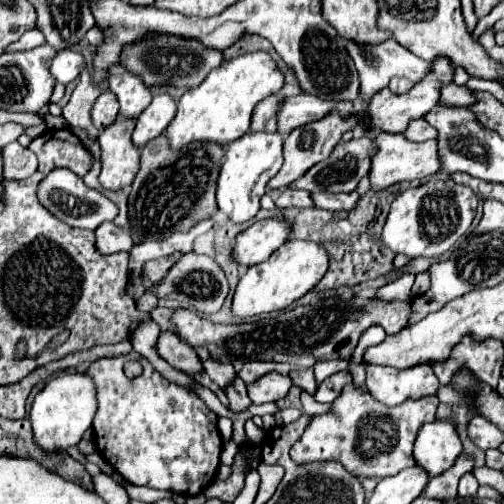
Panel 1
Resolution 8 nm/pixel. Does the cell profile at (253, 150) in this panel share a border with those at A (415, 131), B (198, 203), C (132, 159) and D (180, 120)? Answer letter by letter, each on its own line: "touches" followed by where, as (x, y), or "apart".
A: apart
B: touches (218, 179)
C: apart
D: touches (238, 137)

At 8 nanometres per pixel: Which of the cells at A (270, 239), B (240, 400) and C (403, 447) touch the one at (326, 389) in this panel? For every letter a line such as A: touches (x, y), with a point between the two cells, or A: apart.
A: apart
B: apart
C: touches (340, 391)

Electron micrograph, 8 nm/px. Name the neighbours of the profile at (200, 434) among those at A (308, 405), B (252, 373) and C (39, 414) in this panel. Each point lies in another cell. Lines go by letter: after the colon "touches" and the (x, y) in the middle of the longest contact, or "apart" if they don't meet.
A: apart
B: apart
C: touches (96, 396)

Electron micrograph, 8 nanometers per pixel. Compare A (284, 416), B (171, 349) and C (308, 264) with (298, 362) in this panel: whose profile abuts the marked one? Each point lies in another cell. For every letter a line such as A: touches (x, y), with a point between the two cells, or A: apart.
A: apart
B: touches (183, 340)
C: touches (273, 311)

